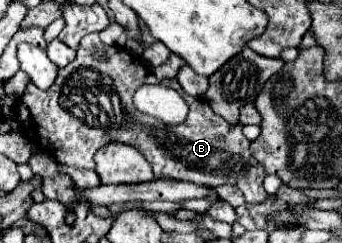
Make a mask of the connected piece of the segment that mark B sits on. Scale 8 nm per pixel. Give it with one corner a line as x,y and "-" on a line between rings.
99,33
81,39
75,61
59,69
59,75
49,89
43,91
33,83
27,85
19,99
17,119
31,141
53,153
63,165
79,169
95,169
95,151
111,141
119,141
139,149
151,163
157,179
185,179
205,187
231,183
243,191
247,203
265,201
269,197
263,189
263,165
251,157
249,141
241,133
241,125
231,125
215,115
205,99
187,95
177,79
167,79
167,87
179,91
187,101
187,119
179,125
155,121
135,109
133,93
149,81
157,83
157,77
153,73
149,75
143,61
137,55
131,55
125,47
109,47
109,61
93,59
93,47
103,47

